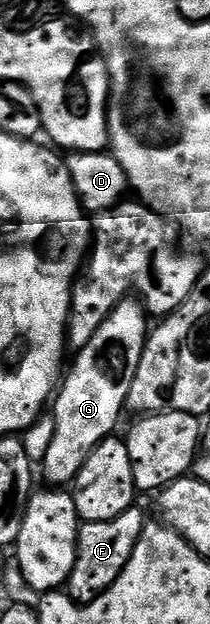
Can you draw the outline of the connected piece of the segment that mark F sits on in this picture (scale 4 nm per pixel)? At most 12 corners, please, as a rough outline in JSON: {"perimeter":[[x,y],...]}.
{"perimeter":[[140,508],[79,527],[68,595],[96,602],[128,566]]}

